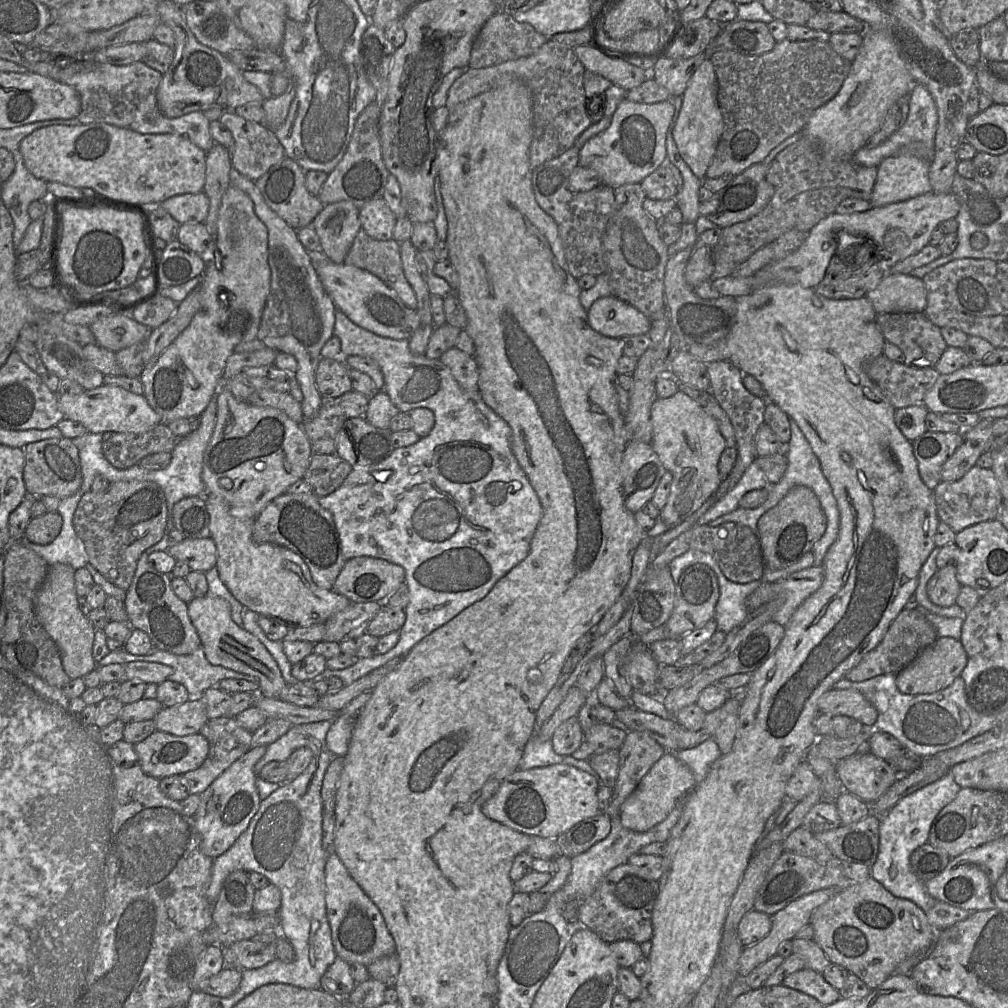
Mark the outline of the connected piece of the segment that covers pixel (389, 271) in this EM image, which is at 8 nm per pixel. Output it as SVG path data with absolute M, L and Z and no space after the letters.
M361 228L343 263L375 275L393 290L407 307L416 310L416 295L405 277L400 243L396 240L373 239Z

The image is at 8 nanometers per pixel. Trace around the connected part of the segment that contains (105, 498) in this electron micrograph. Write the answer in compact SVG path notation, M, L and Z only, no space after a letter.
M140 480L116 481L105 492L86 492L73 516L75 532L84 545L89 563L125 591L132 583L141 554L162 539L166 523L163 490L154 482Z

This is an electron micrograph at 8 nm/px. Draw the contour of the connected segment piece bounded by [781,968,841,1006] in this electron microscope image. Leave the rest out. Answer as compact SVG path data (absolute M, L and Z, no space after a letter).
M810 968L787 976L781 984L814 997L823 1006L828 1006L841 998L839 991L831 986L821 973Z

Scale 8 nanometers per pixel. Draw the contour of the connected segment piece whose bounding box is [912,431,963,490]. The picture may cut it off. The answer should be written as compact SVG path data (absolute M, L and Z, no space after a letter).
M926 431L912 442L919 475L929 489L933 490L941 482L942 467L962 440L962 433Z

